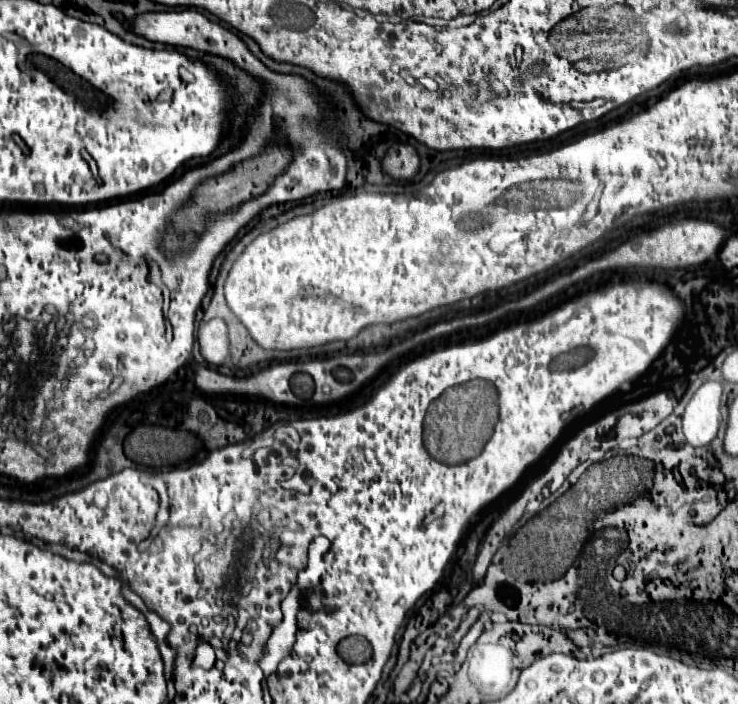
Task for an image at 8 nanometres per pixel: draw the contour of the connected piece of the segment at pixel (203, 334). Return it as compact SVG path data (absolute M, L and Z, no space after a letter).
M213 318L199 328L199 346L201 354L211 364L225 364L229 360L228 327L223 318Z

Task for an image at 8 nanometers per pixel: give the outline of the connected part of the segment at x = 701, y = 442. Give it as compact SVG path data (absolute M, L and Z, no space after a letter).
M703 384L683 414L683 434L691 446L707 446L719 432L721 424L721 384Z

